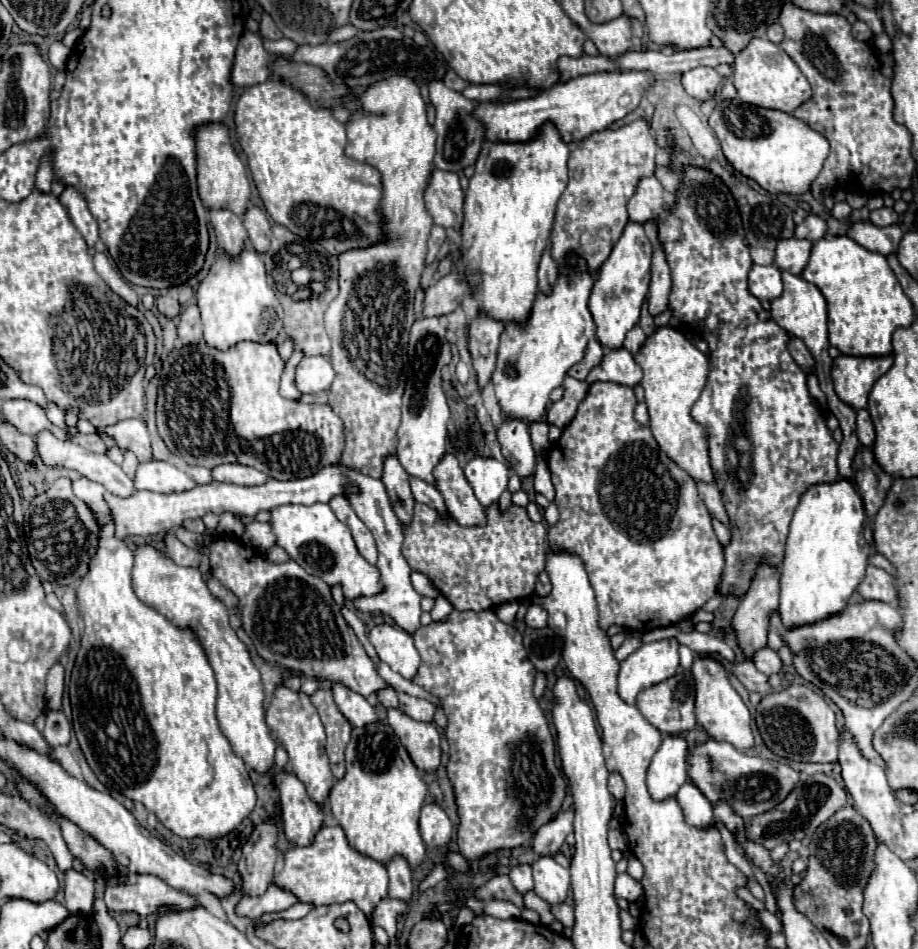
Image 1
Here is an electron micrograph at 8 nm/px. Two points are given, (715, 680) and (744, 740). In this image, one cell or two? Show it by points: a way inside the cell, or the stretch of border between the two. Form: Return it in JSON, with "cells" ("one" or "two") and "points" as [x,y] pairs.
{"cells":"one","points":[[718,709]]}

